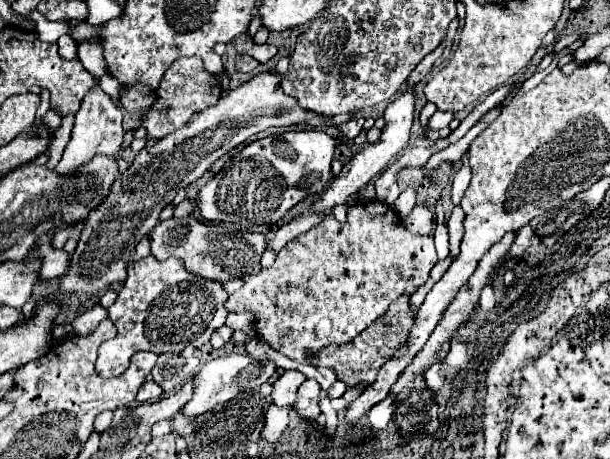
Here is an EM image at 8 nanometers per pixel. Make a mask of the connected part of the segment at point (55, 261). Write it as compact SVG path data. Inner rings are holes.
M53 236L41 238L41 246L37 246L37 250L33 250L29 256L29 258L41 258L43 260L41 278L45 278L45 280L65 276L67 266L69 266L69 258L71 258L65 250L51 248L51 240L53 240Z

